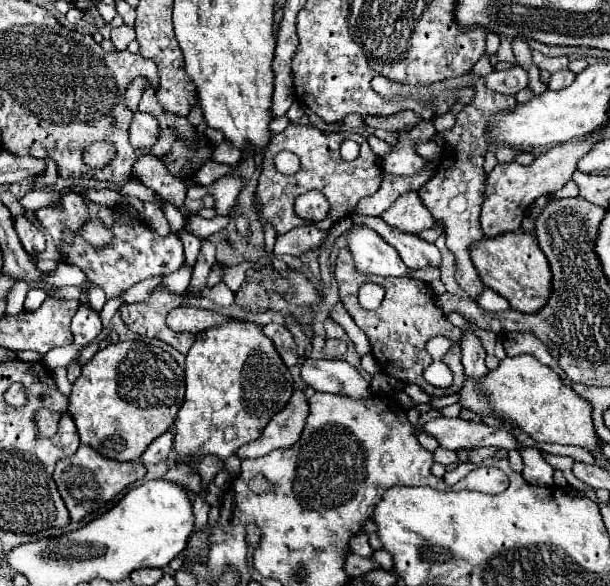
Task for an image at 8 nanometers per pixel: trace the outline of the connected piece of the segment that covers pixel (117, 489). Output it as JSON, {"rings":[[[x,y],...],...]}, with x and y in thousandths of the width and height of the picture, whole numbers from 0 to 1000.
{"rings":[[[131,761],[121,778],[111,778],[92,792],[89,823],[115,874],[115,887],[131,891],[144,877],[170,877],[184,863],[187,850],[216,823],[236,816],[236,809],[239,799],[233,788],[190,788],[154,771],[148,761]]]}

